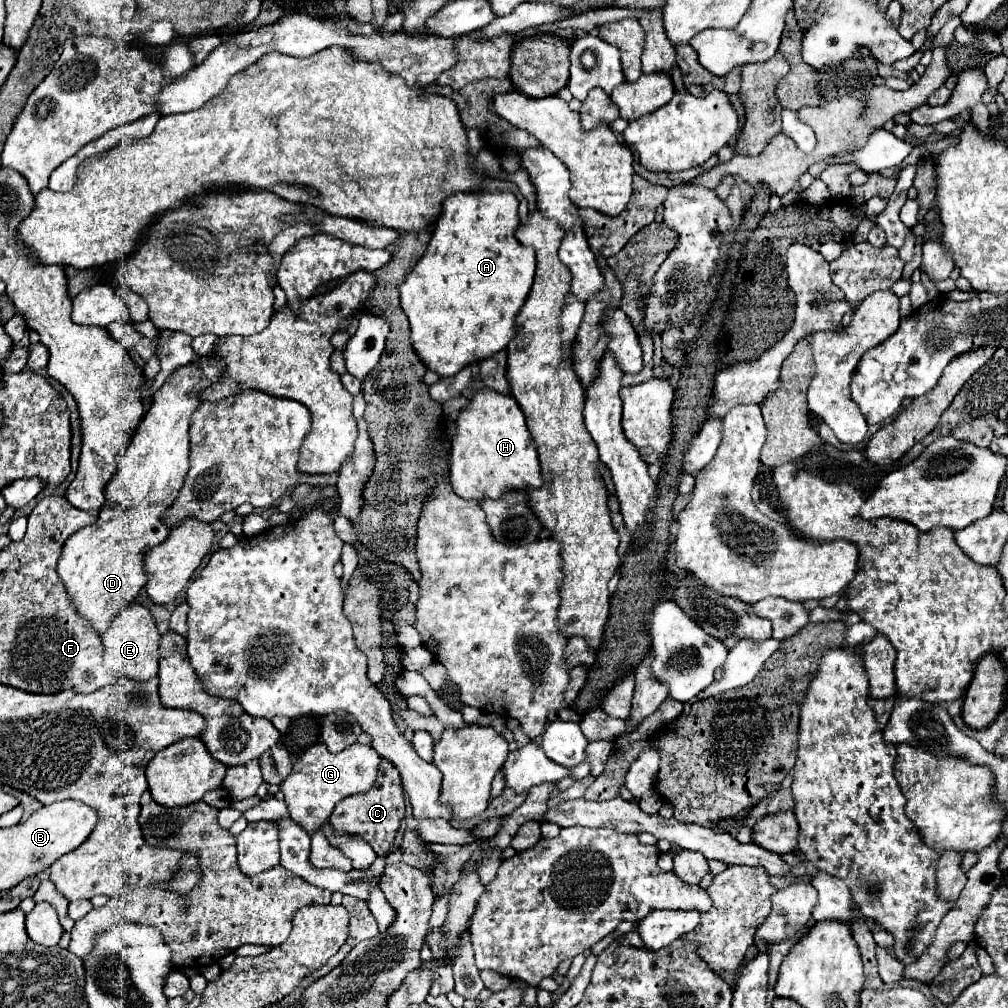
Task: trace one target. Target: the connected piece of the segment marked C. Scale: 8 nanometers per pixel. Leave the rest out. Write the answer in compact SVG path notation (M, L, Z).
M382 760L374 786L364 794L354 794L354 796L348 796L346 800L340 800L328 824L332 824L336 834L358 836L364 842L368 842L378 856L386 856L392 852L394 838L402 818L404 818L404 794L402 794L400 774L388 760Z

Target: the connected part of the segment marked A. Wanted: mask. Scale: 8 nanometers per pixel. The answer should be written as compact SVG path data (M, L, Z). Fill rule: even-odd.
M510 192L452 194L444 202L424 256L400 286L400 306L408 316L412 346L422 364L440 378L458 374L470 362L490 358L504 350L516 336L516 316L528 298L536 270L534 248L522 246L514 236L518 224L518 200Z

